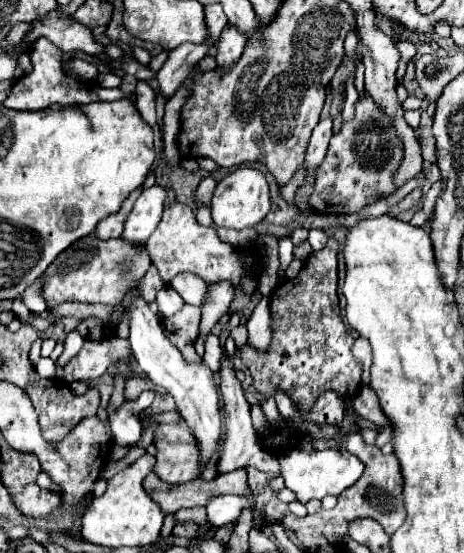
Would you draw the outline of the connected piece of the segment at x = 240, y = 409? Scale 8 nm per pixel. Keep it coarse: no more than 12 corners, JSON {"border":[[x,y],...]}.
{"border":[[221,358],[225,442],[219,474],[255,466],[279,476],[251,426],[233,362]]}

